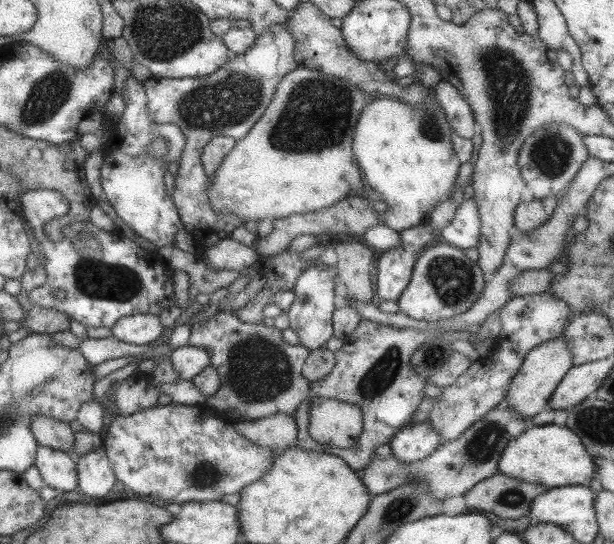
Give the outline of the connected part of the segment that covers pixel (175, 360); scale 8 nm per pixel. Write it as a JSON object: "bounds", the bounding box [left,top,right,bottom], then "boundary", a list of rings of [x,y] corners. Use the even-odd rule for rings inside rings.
{"bounds":[168,345,210,380],"boundary":[[[184,345],[172,350],[168,361],[172,365],[172,370],[180,380],[191,380],[209,365],[210,357],[205,349]]]}

